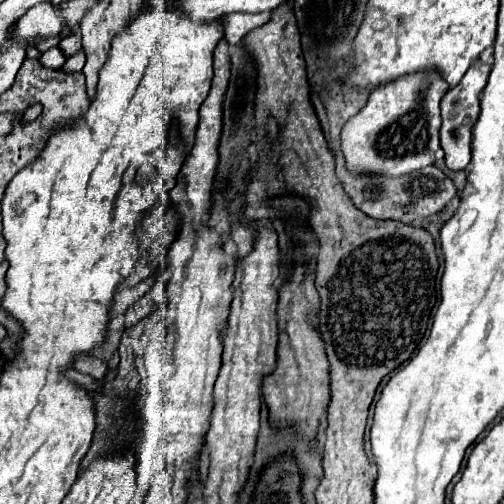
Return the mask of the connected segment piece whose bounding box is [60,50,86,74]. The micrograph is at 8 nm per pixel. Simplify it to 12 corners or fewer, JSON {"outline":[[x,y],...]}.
{"outline":[[84,52],[70,56],[60,70],[66,74],[80,72],[84,68]]}

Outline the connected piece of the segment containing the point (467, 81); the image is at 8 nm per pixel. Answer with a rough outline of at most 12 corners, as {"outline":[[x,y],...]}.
{"outline":[[476,60],[444,94],[440,142],[466,170],[488,64]]}

